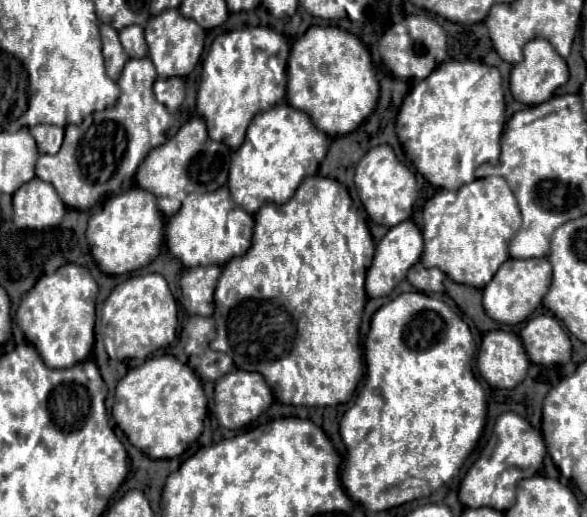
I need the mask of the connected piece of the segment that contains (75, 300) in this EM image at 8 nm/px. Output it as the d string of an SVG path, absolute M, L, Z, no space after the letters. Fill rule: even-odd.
M65 264L57 272L41 276L23 296L17 310L17 322L25 338L37 348L43 362L53 368L69 368L83 362L93 350L97 282L85 266Z

